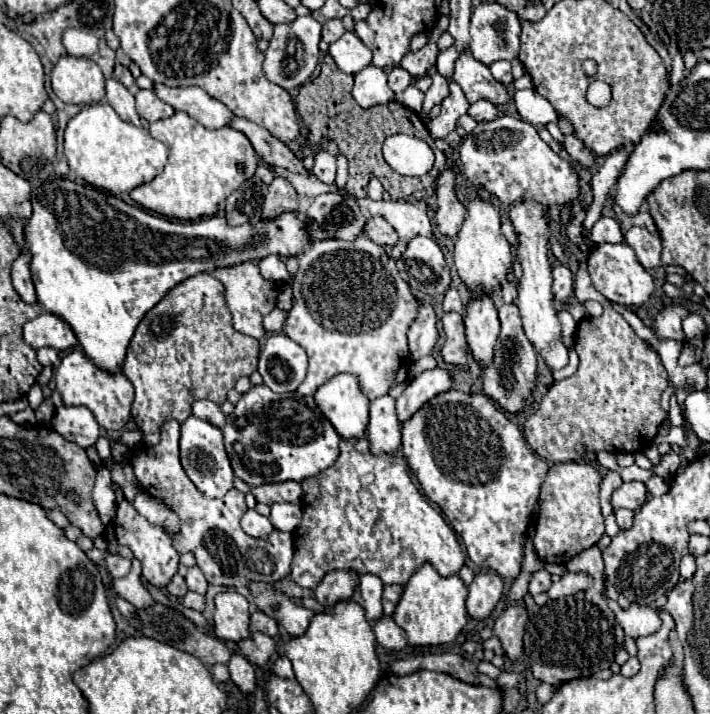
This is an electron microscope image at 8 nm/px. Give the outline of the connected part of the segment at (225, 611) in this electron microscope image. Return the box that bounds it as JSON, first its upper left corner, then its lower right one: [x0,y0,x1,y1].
[213,592,251,642]

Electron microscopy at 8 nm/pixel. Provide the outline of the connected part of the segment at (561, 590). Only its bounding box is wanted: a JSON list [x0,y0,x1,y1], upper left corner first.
[547,572,591,600]

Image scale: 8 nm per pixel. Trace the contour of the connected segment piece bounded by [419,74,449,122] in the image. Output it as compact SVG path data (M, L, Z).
M433 74L433 84L431 88L425 92L425 102L423 102L423 108L419 112L419 116L429 122L429 112L433 106L441 104L445 98L449 96L449 86L447 86L447 80L441 76L441 74Z

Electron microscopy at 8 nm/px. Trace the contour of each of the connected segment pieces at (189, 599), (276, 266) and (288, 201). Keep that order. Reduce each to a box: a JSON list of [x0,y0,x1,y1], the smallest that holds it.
[[183,592,205,612],[259,256,291,284],[263,178,297,218]]

